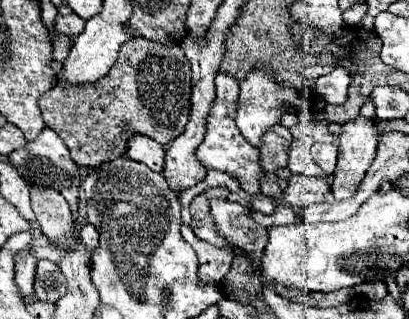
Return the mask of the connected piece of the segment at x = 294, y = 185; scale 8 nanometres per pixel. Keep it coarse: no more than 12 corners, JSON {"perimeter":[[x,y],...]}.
{"perimeter":[[296,173],[282,193],[284,205],[302,209],[330,197],[324,179]]}

